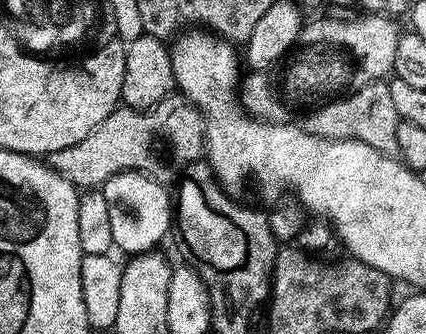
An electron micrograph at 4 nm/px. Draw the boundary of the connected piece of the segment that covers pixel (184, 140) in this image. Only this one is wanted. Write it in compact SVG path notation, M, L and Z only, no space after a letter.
M174 93L149 111L118 106L79 145L67 145L67 149L51 153L47 162L78 189L101 189L109 178L124 171L138 171L169 185L186 167L198 162L204 151L205 121L201 112L184 95Z

